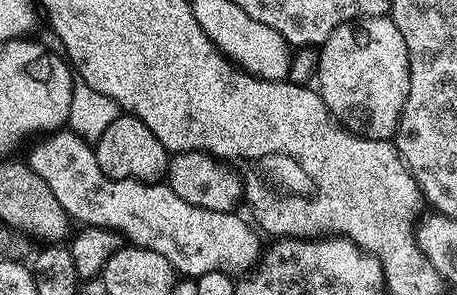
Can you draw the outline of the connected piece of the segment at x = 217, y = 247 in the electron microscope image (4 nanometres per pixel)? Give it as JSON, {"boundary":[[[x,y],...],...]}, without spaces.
{"boundary":[[[53,131],[48,135],[42,136],[38,141],[41,142],[30,151],[29,157],[27,156],[27,164],[35,175],[39,175],[39,179],[43,179],[43,183],[47,183],[47,187],[51,189],[51,195],[55,199],[59,199],[59,207],[63,207],[66,217],[72,219],[74,222],[81,221],[77,223],[80,223],[82,226],[94,225],[95,227],[103,227],[104,229],[116,229],[118,233],[125,236],[126,242],[132,243],[136,248],[150,249],[151,251],[155,251],[155,255],[163,255],[163,259],[171,262],[178,274],[184,275],[189,279],[196,279],[199,275],[207,275],[207,271],[223,271],[230,275],[241,275],[256,262],[259,255],[259,248],[257,249],[257,237],[259,238],[259,233],[248,220],[245,222],[240,217],[240,212],[224,213],[223,211],[207,211],[203,207],[191,207],[191,203],[183,203],[183,199],[179,199],[179,195],[175,195],[175,191],[171,191],[168,184],[165,183],[150,183],[147,181],[132,181],[131,179],[108,177],[103,171],[103,167],[99,167],[96,148],[90,142],[83,140],[82,137],[74,133]]]}

